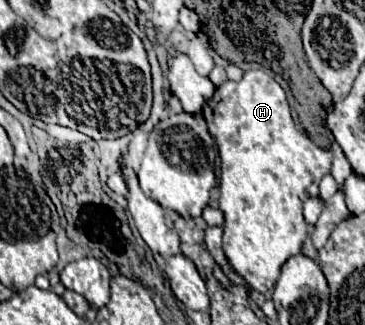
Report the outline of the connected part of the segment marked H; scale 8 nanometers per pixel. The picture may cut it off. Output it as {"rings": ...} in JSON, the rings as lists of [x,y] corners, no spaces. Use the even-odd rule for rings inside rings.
{"rings":[[[245,71],[241,81],[225,81],[223,85],[219,85],[215,89],[215,95],[203,105],[203,117],[207,121],[209,133],[215,137],[215,143],[219,147],[219,157],[221,157],[219,209],[223,211],[223,217],[225,217],[225,221],[223,221],[223,249],[225,249],[225,255],[231,261],[231,265],[235,267],[235,271],[245,277],[245,281],[251,285],[251,289],[257,289],[259,293],[265,295],[267,291],[271,291],[275,287],[275,283],[277,283],[277,279],[281,275],[281,267],[287,263],[287,259],[301,253],[301,247],[303,247],[303,241],[305,241],[303,237],[307,237],[307,224],[303,216],[303,203],[305,203],[307,197],[313,197],[313,195],[319,193],[319,181],[317,181],[317,177],[311,177],[311,173],[309,173],[309,157],[333,157],[333,153],[317,147],[307,135],[303,135],[295,127],[293,117],[291,117],[291,109],[287,105],[285,91],[281,89],[281,85],[271,75],[267,75],[263,71]]]}

